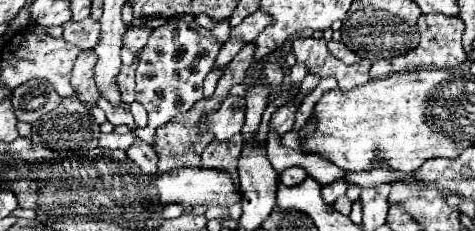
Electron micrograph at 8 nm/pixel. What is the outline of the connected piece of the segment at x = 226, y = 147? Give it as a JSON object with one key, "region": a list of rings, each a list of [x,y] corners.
{"region":[[[237,134],[235,140],[211,142],[201,156],[201,166],[223,170],[223,172],[231,174],[233,180],[237,180],[237,160],[241,156],[241,150],[243,150],[241,134]]]}

